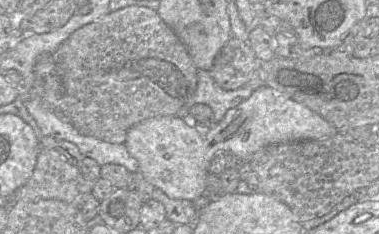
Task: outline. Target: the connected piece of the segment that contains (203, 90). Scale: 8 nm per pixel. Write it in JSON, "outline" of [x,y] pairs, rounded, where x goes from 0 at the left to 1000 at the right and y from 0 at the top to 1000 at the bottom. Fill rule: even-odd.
{"outline":[[[522,295],[517,385],[491,444],[504,457],[522,440],[549,449],[559,466],[559,530],[570,530],[604,466],[652,427],[665,397],[668,385],[646,368],[623,385],[594,385],[570,359],[554,303]]]}

